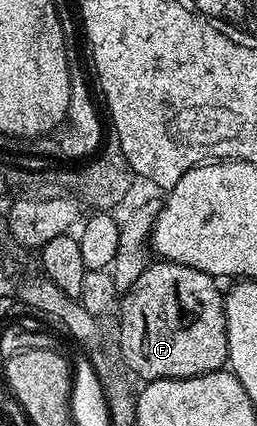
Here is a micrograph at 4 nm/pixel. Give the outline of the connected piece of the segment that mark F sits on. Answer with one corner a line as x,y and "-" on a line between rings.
162,260
152,261
137,276
137,280
131,285
130,290
122,295
117,306
119,312
119,354
118,357
135,373
136,379
152,382
158,378
192,378
208,374
214,370
224,369
227,361
227,321
225,320
225,308
223,307
224,291
219,291
220,283
205,272
197,272
197,268
189,268
185,264
176,262
165,262

